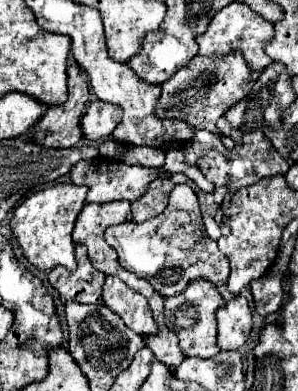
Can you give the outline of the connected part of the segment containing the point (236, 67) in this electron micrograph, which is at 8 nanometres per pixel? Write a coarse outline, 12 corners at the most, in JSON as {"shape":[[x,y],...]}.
{"shape":[[240,51],[196,55],[162,83],[154,115],[196,131],[258,81]]}

